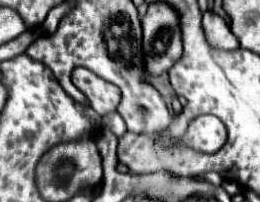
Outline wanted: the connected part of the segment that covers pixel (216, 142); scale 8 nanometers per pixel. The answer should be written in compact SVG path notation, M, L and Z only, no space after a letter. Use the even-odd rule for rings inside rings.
M197 116L189 122L185 130L185 138L181 138L179 142L183 142L183 146L187 144L195 152L213 154L225 144L225 138L227 138L227 130L219 118Z

